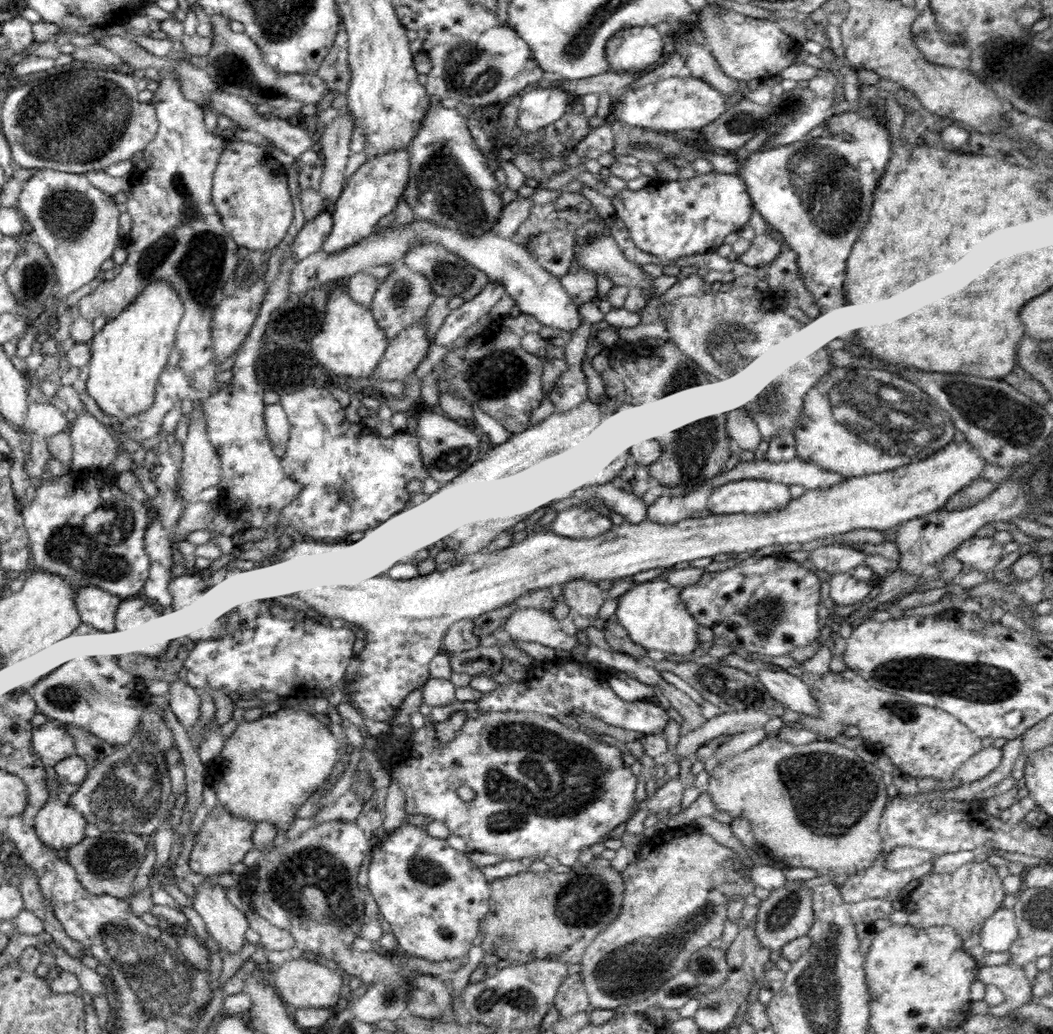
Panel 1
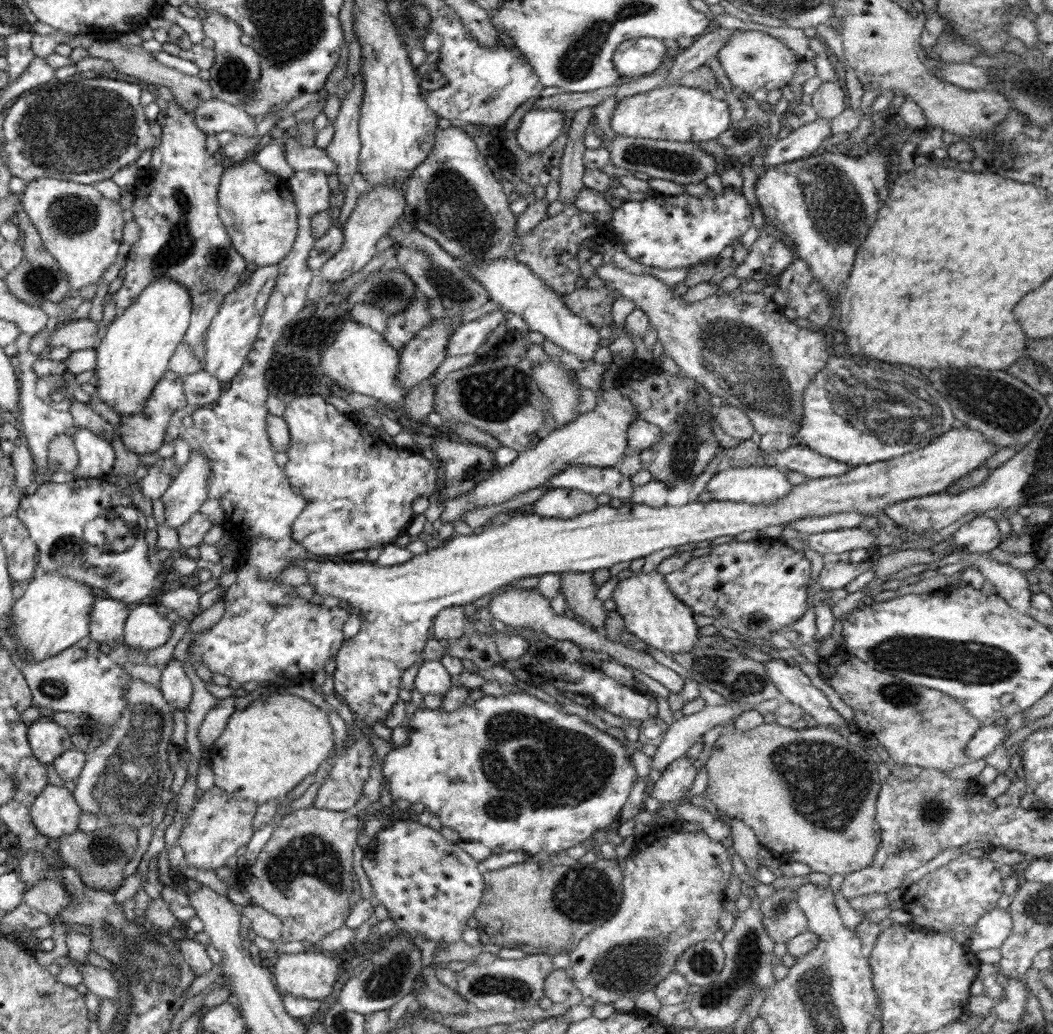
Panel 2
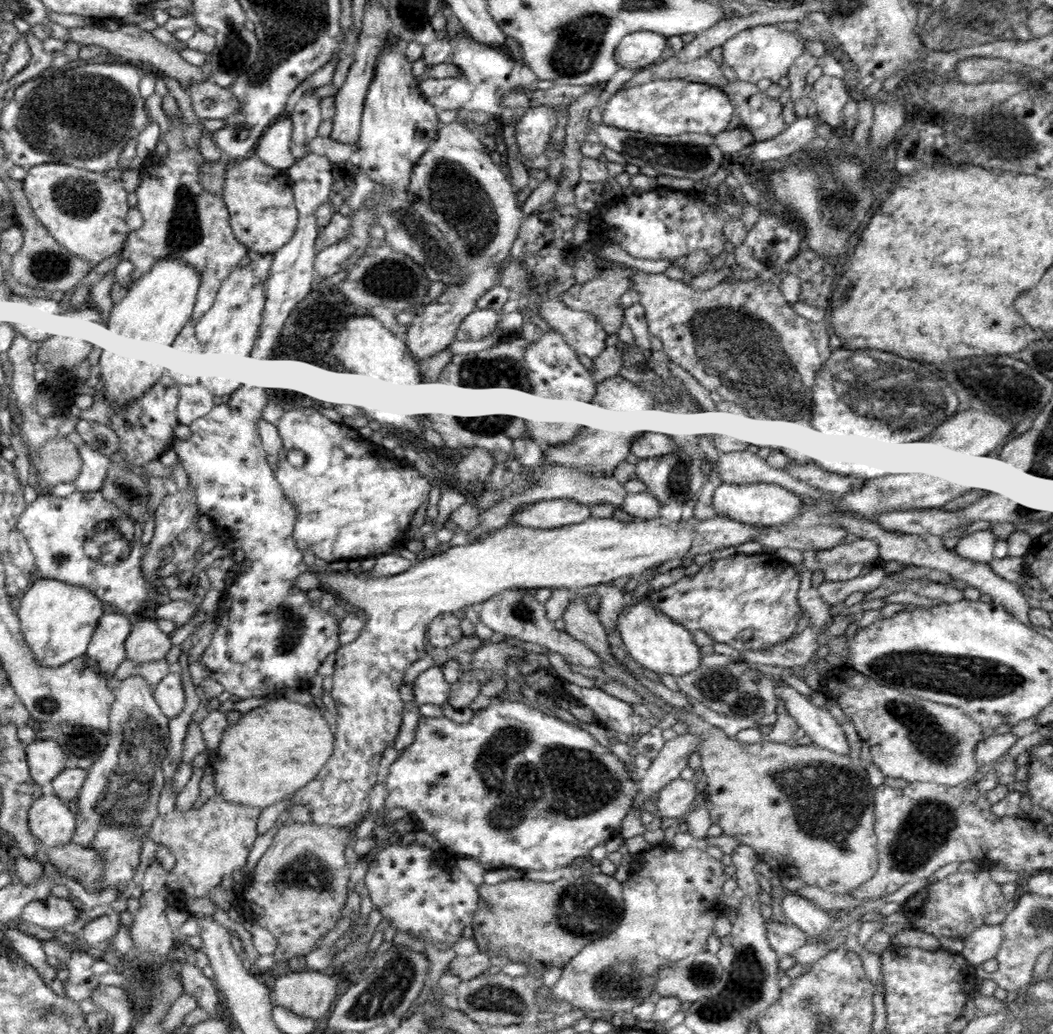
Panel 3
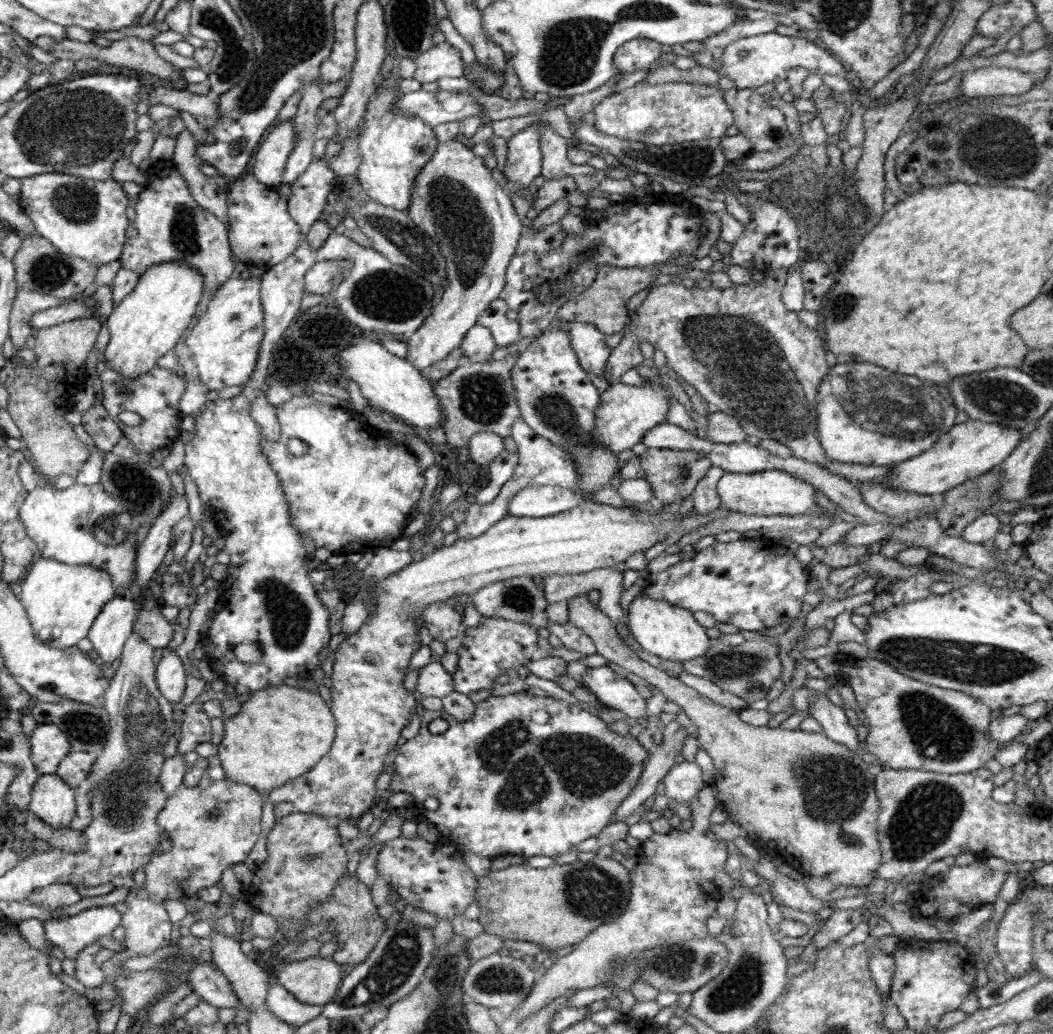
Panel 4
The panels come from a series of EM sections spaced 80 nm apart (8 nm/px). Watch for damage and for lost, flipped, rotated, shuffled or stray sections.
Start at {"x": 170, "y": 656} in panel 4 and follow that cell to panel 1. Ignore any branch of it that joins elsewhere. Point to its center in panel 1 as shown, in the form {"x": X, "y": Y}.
{"x": 182, "y": 698}

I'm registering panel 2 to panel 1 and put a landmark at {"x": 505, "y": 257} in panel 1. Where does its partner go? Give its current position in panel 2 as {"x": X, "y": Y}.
{"x": 512, "y": 273}

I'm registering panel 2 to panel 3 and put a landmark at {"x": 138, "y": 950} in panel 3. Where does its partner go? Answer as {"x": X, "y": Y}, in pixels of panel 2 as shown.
{"x": 141, "y": 935}

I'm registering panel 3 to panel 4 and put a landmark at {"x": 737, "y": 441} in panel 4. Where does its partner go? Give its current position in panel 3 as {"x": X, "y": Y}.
{"x": 735, "y": 452}

